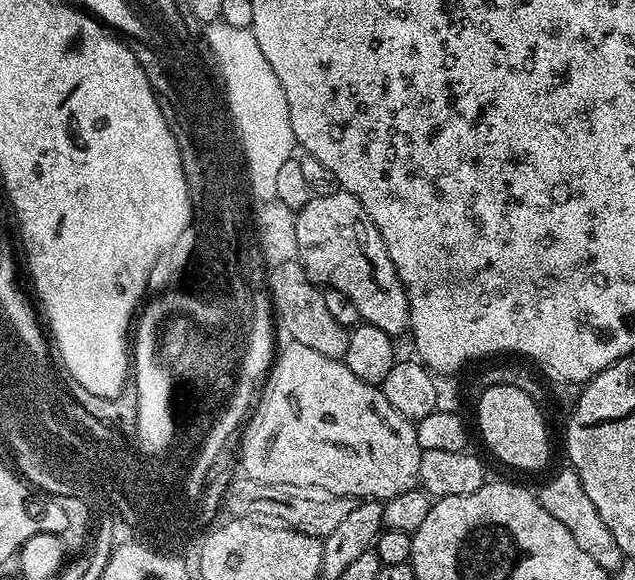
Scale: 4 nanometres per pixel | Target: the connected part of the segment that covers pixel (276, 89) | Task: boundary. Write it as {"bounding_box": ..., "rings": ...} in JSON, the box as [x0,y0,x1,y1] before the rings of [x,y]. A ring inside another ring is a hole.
{"bounding_box":[203,20,296,200],"rings":[[[222,20],[209,22],[203,29],[207,43],[205,46],[220,67],[220,83],[223,92],[232,101],[232,110],[250,157],[249,168],[254,181],[254,190],[250,193],[276,200],[278,172],[296,151],[285,91],[251,29],[233,27]]]}

